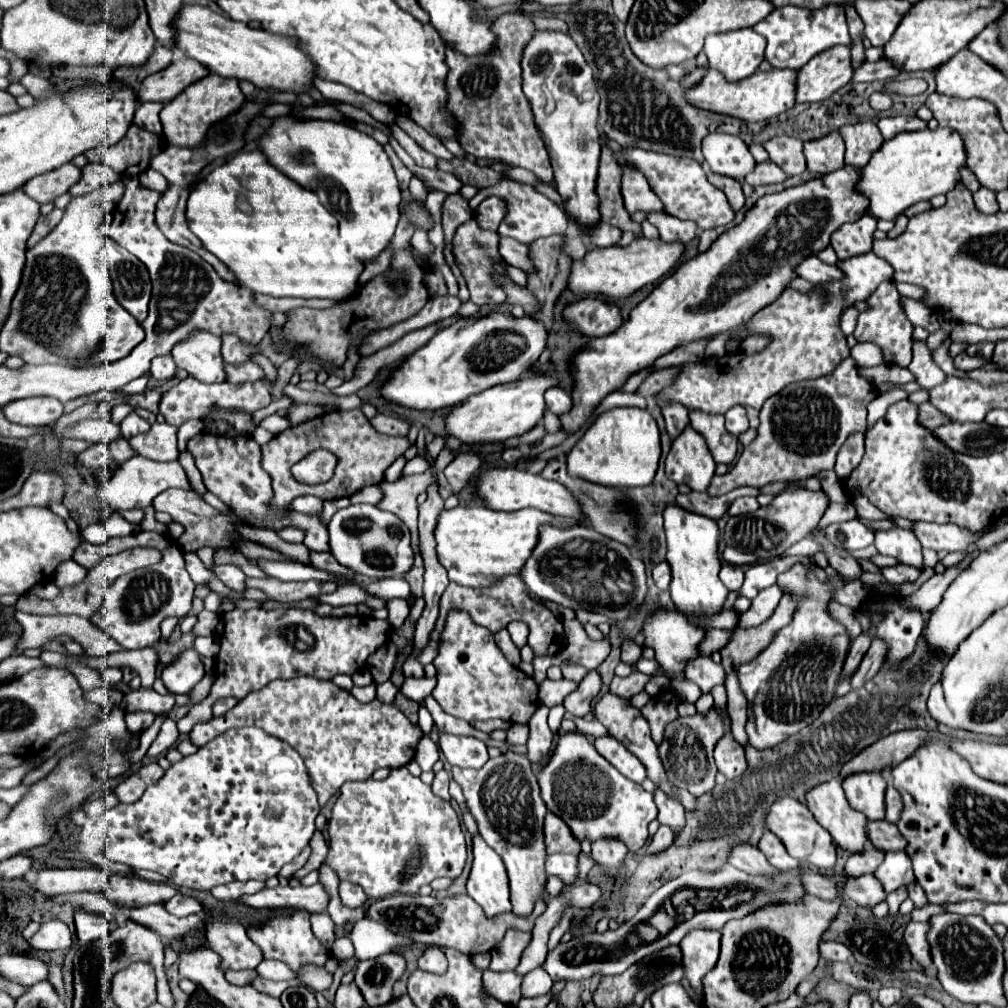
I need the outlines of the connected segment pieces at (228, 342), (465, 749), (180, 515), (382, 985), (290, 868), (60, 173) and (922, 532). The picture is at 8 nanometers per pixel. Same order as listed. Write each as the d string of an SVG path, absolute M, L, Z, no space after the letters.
M236 335L222 337L222 359L228 363L242 363L254 351L256 351L256 347L240 343L240 339L236 339Z
M440 731L440 749L450 765L480 769L488 761L486 745L472 735L452 735Z
M168 489L162 491L156 499L154 499L154 509L156 511L164 511L168 513L174 521L178 521L180 525L184 525L184 535L182 535L182 549L186 551L196 551L198 547L230 547L232 543L228 541L230 533L236 533L234 529L234 521L240 521L238 515L230 513L230 515L222 515L218 513L214 507L210 507L204 499L200 499L194 491L186 491L186 489Z
M384 953L380 957L360 961L354 981L368 1005L380 1005L392 999L392 983L396 983L404 971L406 959L400 953Z
M308 847L308 849L304 849L304 851L302 851L302 853L292 861L292 863L286 863L278 875L280 875L280 877L290 879L290 877L292 877L292 875L294 875L294 873L296 873L296 871L298 871L306 861L308 861L308 855L310 855L310 847Z
M64 163L62 167L32 177L22 191L38 203L52 203L56 197L68 193L72 185L78 183L82 171L74 163Z
M918 521L914 523L912 529L918 537L918 541L922 543L924 549L934 549L934 551L966 551L972 543L976 543L982 535L974 533L966 527L958 527L958 525L938 525L938 523L924 523Z

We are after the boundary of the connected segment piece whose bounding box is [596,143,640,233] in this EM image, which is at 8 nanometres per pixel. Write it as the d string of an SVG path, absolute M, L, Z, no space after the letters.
M602 143L596 191L600 195L600 213L604 223L620 227L622 231L640 231L640 225L632 221L630 213L624 207L622 169L618 165L618 159L614 157L614 151L606 143Z

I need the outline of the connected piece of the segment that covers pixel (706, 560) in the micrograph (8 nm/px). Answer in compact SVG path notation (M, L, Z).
M670 505L664 511L664 531L668 553L666 559L672 567L670 595L680 613L686 617L712 617L722 613L722 605L728 597L728 589L718 579L722 561L718 555L718 525L714 519L688 513L678 505Z

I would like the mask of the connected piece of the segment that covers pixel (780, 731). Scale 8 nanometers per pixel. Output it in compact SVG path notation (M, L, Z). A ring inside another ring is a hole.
M802 563L792 565L778 579L782 591L804 593L808 597L798 605L792 623L780 629L774 641L760 655L738 671L740 687L748 699L748 743L754 749L762 751L786 741L790 735L812 723L834 699L838 675L850 649L844 627L826 613L830 591L842 587L840 575L834 575L834 579L836 585L824 585Z

